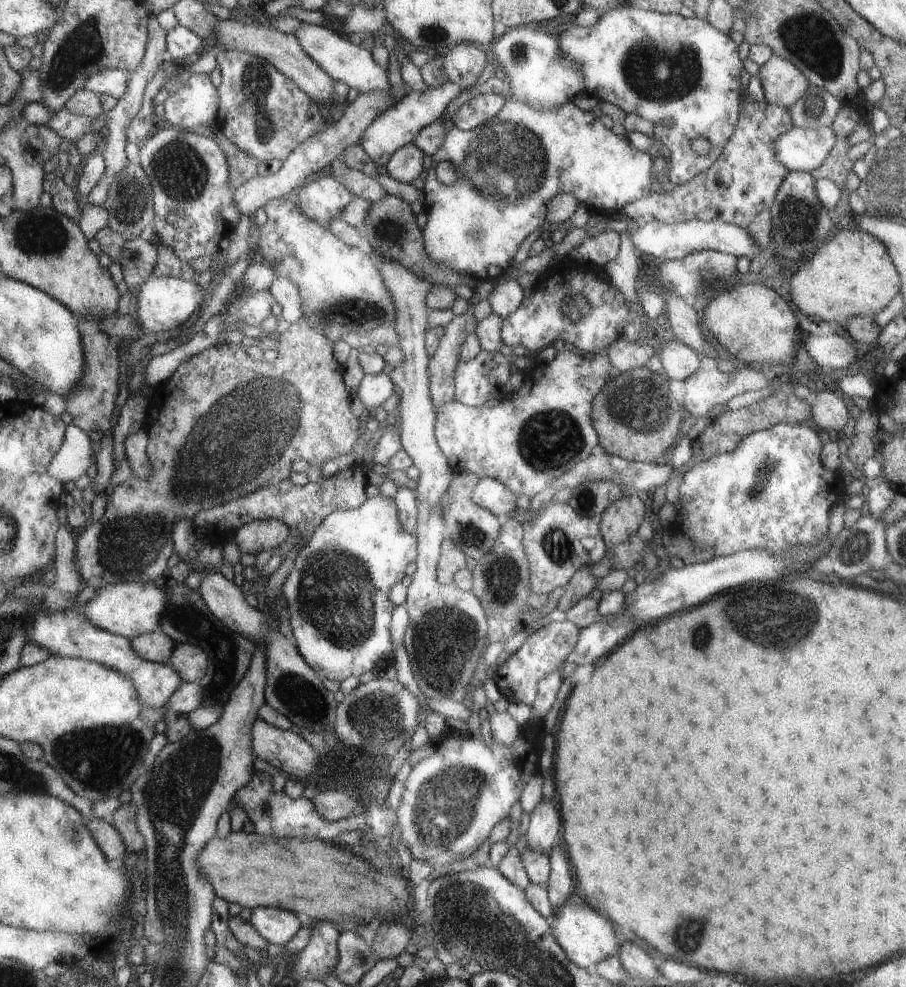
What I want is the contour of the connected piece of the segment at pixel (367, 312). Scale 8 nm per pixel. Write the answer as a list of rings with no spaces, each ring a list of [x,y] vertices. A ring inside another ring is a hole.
[[[294,196],[278,197],[271,200],[264,210],[268,216],[267,222],[260,227],[260,259],[268,262],[276,274],[292,280],[297,286],[301,300],[302,317],[315,328],[323,330],[334,343],[341,341],[341,337],[349,333],[370,332],[378,329],[381,324],[395,324],[396,312],[394,299],[383,282],[377,263],[370,254],[343,242],[341,238],[321,225],[309,219],[298,206]]]

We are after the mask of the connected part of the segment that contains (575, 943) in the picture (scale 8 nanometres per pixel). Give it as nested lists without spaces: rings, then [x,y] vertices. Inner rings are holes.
[[[575,894],[571,898],[567,898],[559,909],[556,909],[553,918],[552,936],[574,966],[587,970],[587,968],[597,965],[601,960],[616,954],[618,945],[615,942],[615,934],[613,934],[609,920],[601,918],[597,912],[593,912],[589,906],[585,906]]]

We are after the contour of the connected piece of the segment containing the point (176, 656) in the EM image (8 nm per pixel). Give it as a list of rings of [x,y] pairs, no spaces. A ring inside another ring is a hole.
[[[177,643],[170,665],[184,682],[201,681],[207,673],[209,658],[198,645]]]

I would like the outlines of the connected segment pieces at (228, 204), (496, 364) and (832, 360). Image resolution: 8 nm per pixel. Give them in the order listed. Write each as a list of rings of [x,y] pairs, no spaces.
[[[177,128],[156,130],[152,136],[140,146],[139,161],[146,174],[150,176],[154,191],[154,221],[156,231],[161,234],[163,242],[181,259],[189,262],[208,255],[213,257],[231,244],[231,234],[239,222],[239,211],[234,202],[235,189],[230,184],[230,163],[226,152],[213,138],[181,132]]]
[[[481,350],[471,362],[460,362],[454,378],[456,400],[470,406],[503,399],[503,386],[510,378],[510,356]]]
[[[843,333],[829,336],[807,336],[805,348],[815,364],[825,371],[847,368],[858,359],[855,344]]]

